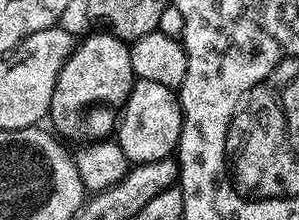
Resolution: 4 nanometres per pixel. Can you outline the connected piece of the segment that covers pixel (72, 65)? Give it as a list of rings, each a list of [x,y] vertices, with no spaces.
[[[96,31],[84,42],[73,48],[68,62],[62,67],[62,71],[56,80],[54,95],[52,96],[52,108],[50,121],[53,121],[68,137],[78,137],[80,141],[99,141],[107,138],[115,130],[118,124],[118,112],[123,108],[123,102],[132,90],[134,74],[130,63],[130,45],[127,41],[121,41],[107,31]]]

